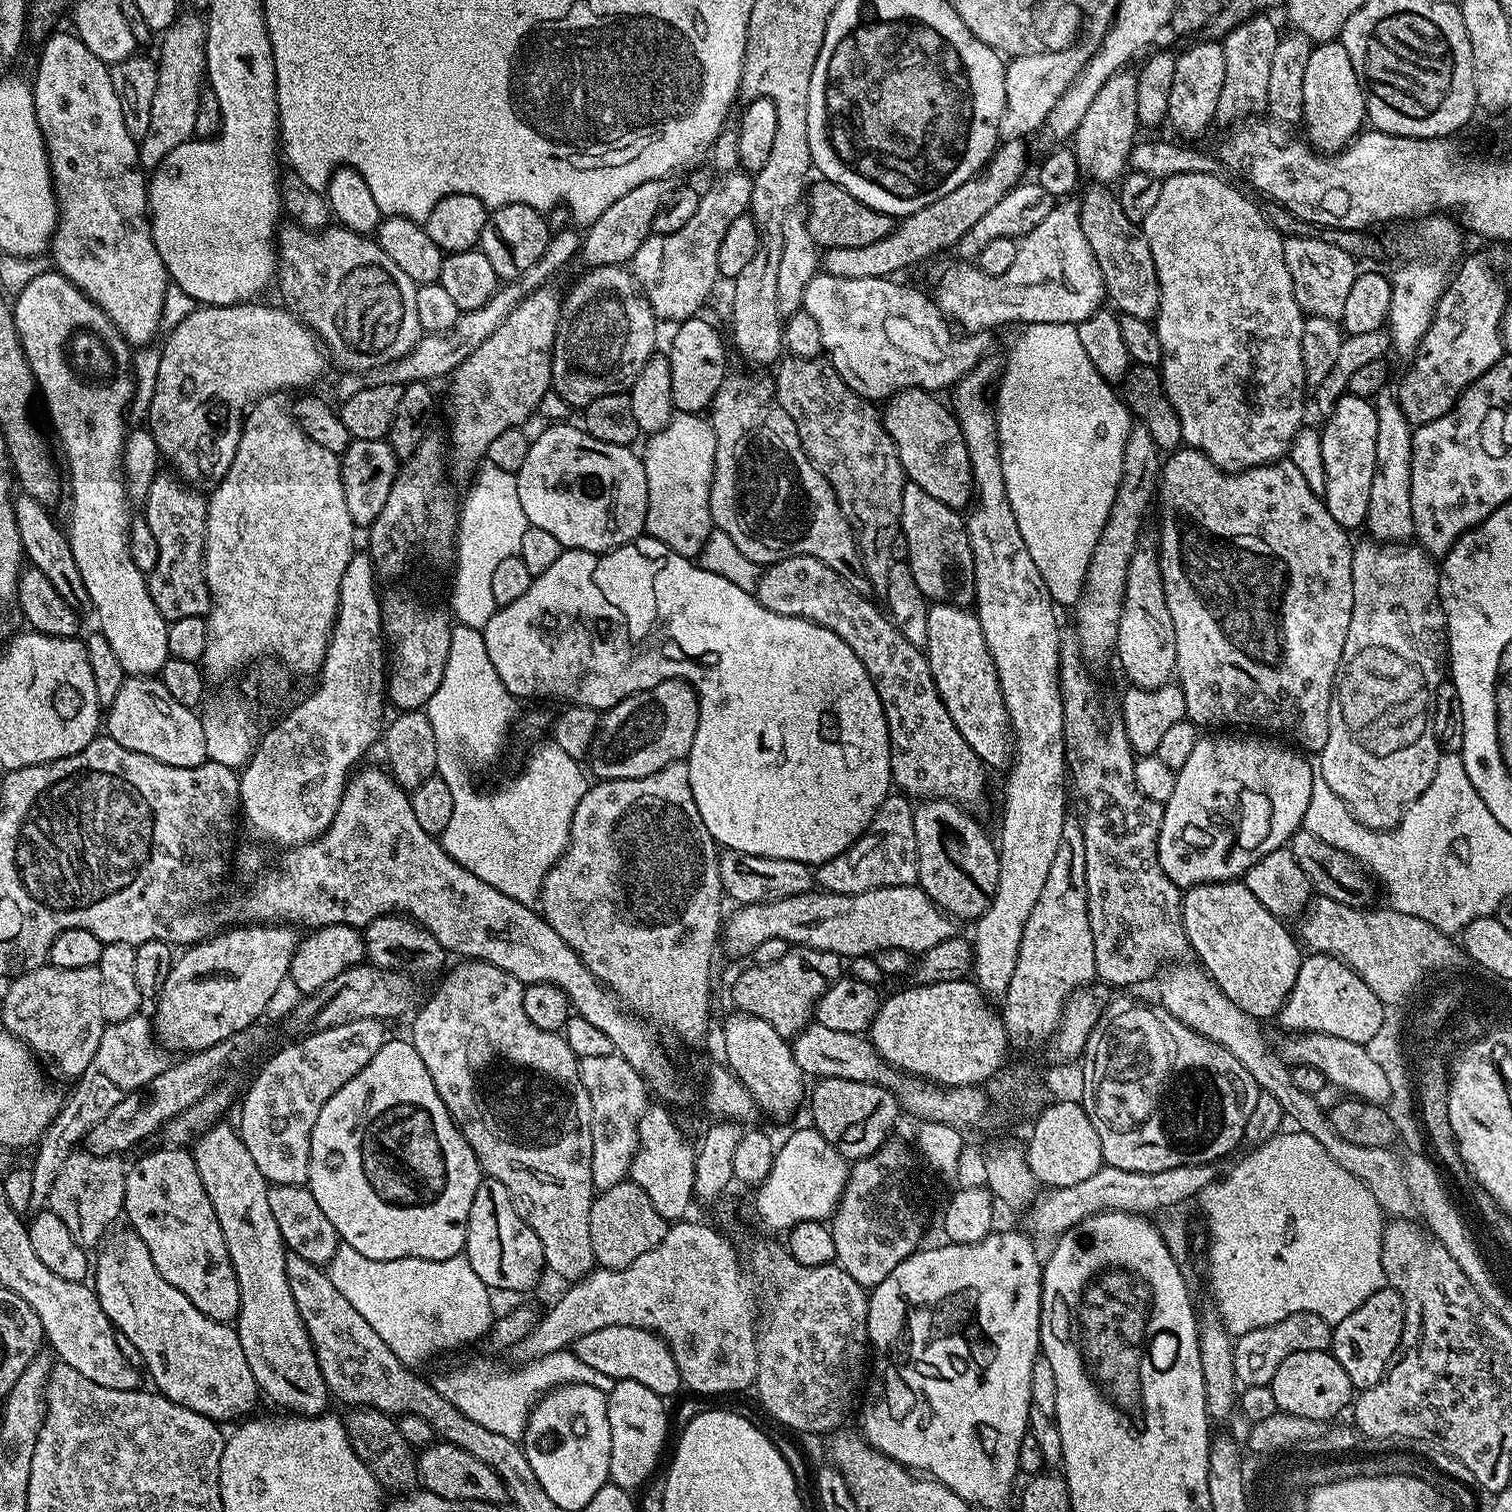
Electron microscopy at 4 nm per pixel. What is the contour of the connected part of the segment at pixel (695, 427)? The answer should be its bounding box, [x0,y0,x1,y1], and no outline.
[642,412,716,557]

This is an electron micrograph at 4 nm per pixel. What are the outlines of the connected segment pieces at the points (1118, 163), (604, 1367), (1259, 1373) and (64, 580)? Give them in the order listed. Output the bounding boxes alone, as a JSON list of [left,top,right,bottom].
[[1074,70,1140,186],[572,1326,681,1398],[1232,1312,1333,1388],[14,494,92,614]]

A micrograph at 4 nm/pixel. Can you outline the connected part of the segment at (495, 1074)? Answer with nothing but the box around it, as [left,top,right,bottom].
[410,959,597,1282]

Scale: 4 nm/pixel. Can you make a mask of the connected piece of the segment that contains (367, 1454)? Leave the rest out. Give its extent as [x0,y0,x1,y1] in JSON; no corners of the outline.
[344,1408,418,1493]

